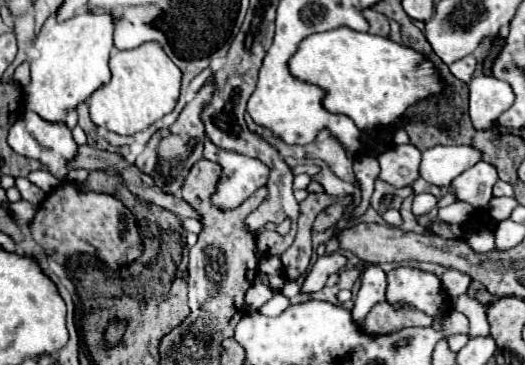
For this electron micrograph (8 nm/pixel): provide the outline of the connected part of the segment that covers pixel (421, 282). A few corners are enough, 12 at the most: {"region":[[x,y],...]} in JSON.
{"region":[[414,267],[388,273],[386,301],[434,317],[442,327],[444,295],[436,275]]}

